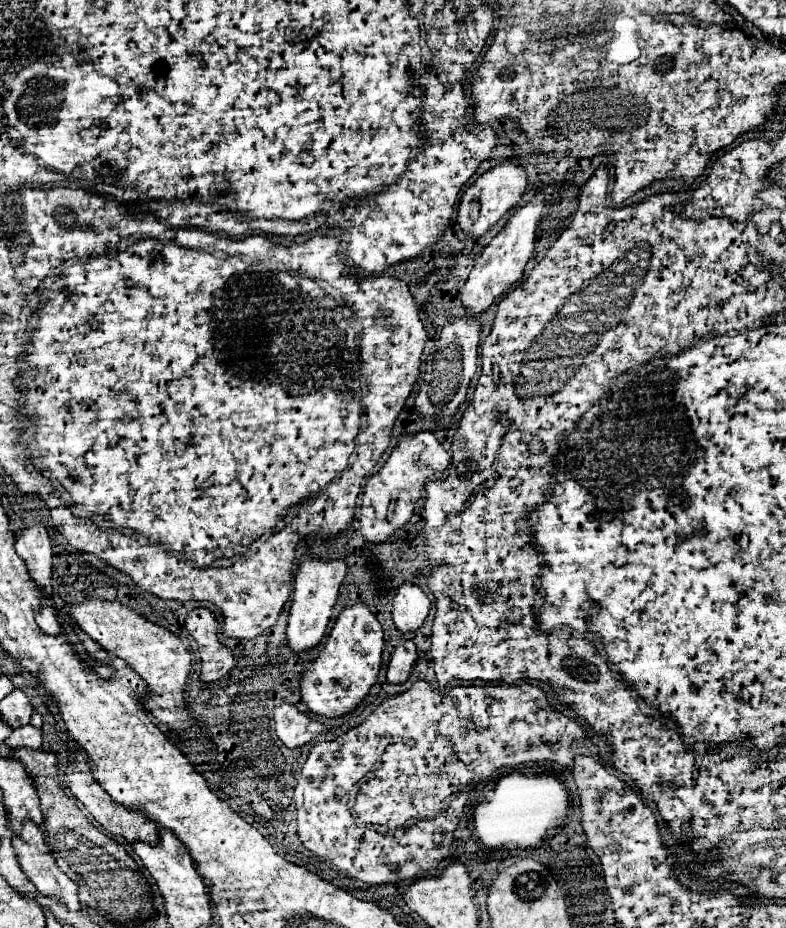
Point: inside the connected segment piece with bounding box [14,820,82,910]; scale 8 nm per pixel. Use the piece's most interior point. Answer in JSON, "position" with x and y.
{"position":[37,861]}

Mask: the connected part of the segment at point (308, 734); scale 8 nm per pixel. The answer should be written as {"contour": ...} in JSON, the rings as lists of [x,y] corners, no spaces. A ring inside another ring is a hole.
{"contour":[[[280,702],[274,710],[276,734],[286,748],[300,748],[320,734],[326,734],[328,728],[318,720],[310,720],[310,716],[302,714],[296,706]]]}

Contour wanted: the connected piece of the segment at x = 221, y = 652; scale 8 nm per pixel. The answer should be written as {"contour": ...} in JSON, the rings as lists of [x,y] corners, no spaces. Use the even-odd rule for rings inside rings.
{"contour":[[[196,608],[186,618],[188,634],[198,642],[198,652],[202,660],[200,680],[216,682],[224,678],[234,668],[232,652],[218,642],[218,624],[208,608]]]}

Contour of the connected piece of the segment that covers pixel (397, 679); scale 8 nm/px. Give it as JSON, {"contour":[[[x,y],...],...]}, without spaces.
{"contour":[[[406,640],[392,652],[392,660],[386,670],[386,678],[390,684],[402,684],[410,678],[414,664],[418,662],[416,644],[412,640]]]}

